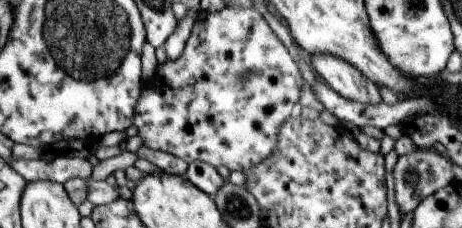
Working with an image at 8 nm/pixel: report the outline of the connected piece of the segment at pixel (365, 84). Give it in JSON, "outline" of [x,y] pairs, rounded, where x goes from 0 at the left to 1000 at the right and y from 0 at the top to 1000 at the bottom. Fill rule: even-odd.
{"outline":[[[680,237],[671,272],[675,316],[740,430],[799,461],[825,443],[814,373],[753,268],[716,237]]]}

